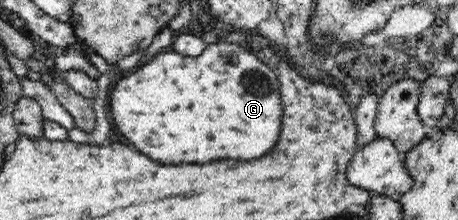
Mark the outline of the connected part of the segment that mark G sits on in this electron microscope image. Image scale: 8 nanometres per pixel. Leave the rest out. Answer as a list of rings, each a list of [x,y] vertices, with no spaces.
[[[207,43],[198,55],[185,57],[173,51],[159,51],[153,61],[123,77],[108,97],[113,117],[110,125],[119,129],[131,145],[153,157],[153,161],[173,161],[173,165],[215,159],[249,161],[265,155],[277,143],[284,119],[280,81],[272,68],[235,43]]]

